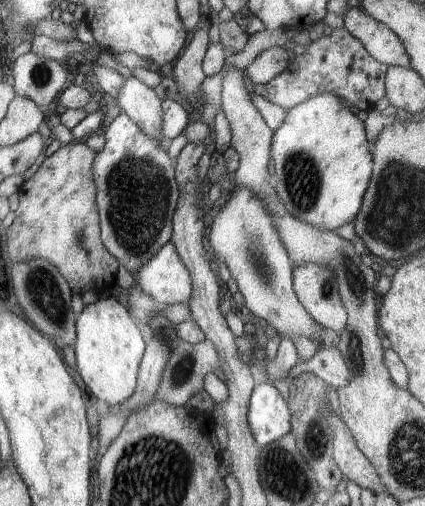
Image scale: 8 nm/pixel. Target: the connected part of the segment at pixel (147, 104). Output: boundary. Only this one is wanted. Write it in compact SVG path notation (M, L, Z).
M128 76L124 78L124 84L120 86L114 99L120 111L123 111L139 130L149 138L165 144L160 136L161 101L158 100L152 88L148 88L134 76Z

